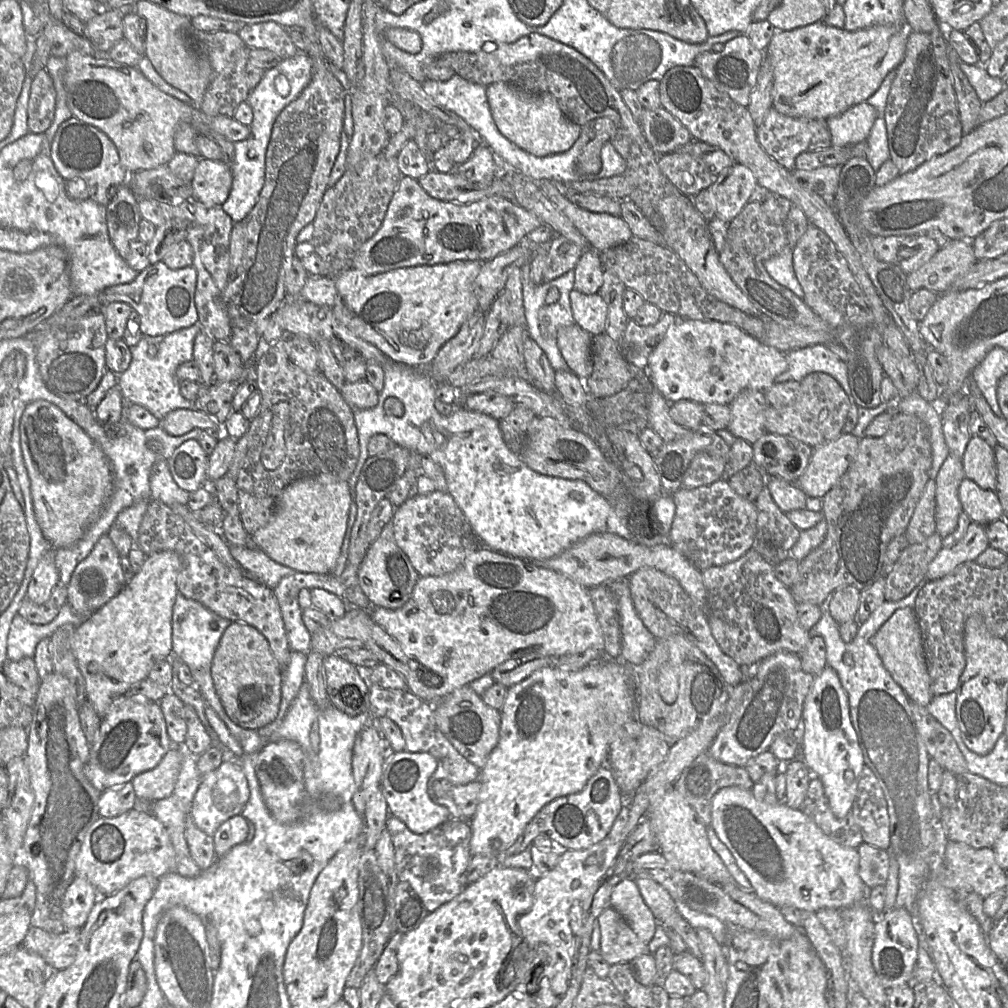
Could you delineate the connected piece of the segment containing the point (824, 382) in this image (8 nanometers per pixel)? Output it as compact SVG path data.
M812 373L799 383L794 404L784 408L769 407L765 415L766 433L795 438L813 449L843 434L851 398L842 387L825 373Z

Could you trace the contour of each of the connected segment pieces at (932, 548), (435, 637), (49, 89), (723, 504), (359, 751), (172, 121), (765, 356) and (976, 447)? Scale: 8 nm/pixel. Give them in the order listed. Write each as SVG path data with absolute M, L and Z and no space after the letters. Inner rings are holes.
M937 532L922 543L908 545L885 577L885 600L899 601L907 597L926 577L929 564L942 548L942 538Z
M486 546L469 554L451 573L420 576L409 600L402 607L372 607L368 611L373 621L400 644L406 655L440 676L440 685L428 688L441 700L510 659L527 655L558 659L587 649L604 652L604 637L587 588L529 560Z
M44 68L33 78L27 108L29 132L44 133L51 125L56 104L53 80Z
M723 478L707 486L680 488L673 495L676 513L668 543L703 571L741 558L757 542L757 508L738 495Z
M375 724L363 728L355 738L352 755L352 774L355 783L353 805L364 817L366 805L373 793L381 788L385 765L380 754L381 733Z
M78 51L66 56L64 75L67 105L73 117L104 132L115 145L121 165L129 172L166 165L176 153L174 134L182 122L192 120L194 104L184 103L157 88L137 68L115 62L108 57L94 58Z
M677 319L677 322L668 328L663 339L649 355L646 369L653 389L659 392L670 404L680 400L689 400L702 405L729 406L743 390L766 391L775 383L776 377L788 369L785 354L761 343L736 325Z
M971 436L962 457L965 477L985 490L995 491L996 489L996 461L994 454L994 448L984 439Z

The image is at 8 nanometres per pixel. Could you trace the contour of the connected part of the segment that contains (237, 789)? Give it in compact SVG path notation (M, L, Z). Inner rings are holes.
M241 758L224 760L217 769L202 777L190 808L190 815L200 830L213 836L223 822L241 814L248 799L249 787L241 766Z

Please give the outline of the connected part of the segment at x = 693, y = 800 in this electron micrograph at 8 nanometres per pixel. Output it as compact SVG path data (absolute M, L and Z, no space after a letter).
M705 751L682 771L674 782L673 789L678 791L693 807L705 826L711 826L712 799L720 789L737 786L745 790L752 790L753 785L754 782L744 767L719 762L708 751Z

